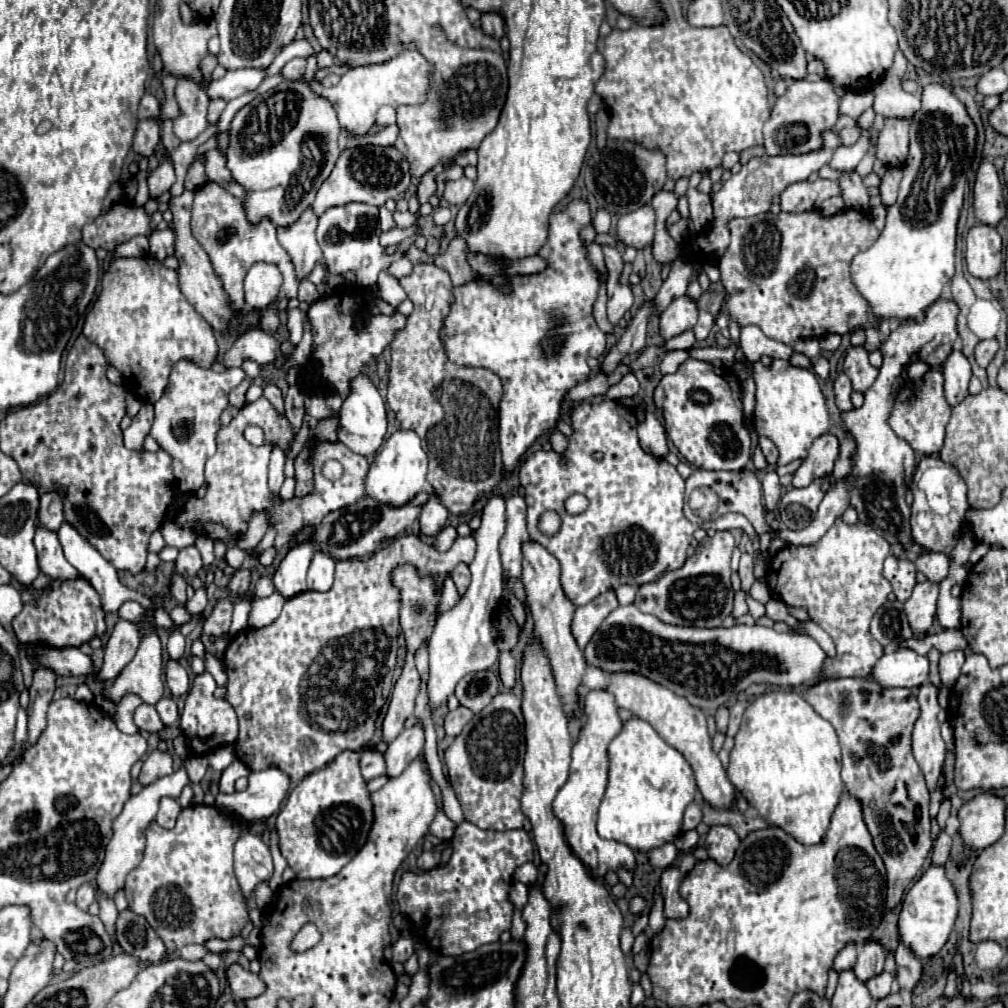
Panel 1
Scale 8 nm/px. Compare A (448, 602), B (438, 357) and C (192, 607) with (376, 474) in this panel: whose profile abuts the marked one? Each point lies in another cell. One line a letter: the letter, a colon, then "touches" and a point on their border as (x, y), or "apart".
A: apart
B: touches (424, 451)
C: apart

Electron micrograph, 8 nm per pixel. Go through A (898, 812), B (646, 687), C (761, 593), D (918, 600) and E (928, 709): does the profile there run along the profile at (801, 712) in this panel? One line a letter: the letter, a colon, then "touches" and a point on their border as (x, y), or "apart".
A: touches (835, 732)
B: touches (730, 780)
C: apart
D: apart
E: apart

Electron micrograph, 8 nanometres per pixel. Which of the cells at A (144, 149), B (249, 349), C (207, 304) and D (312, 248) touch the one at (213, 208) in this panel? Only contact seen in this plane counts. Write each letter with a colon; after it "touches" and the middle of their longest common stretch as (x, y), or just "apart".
A: apart
B: touches (265, 329)
C: touches (210, 258)
D: touches (287, 254)

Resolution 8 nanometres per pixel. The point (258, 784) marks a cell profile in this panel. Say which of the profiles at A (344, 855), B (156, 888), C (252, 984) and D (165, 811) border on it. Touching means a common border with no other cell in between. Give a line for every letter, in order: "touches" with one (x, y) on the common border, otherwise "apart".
A: touches (283, 801)
B: touches (236, 819)
C: apart
D: apart

